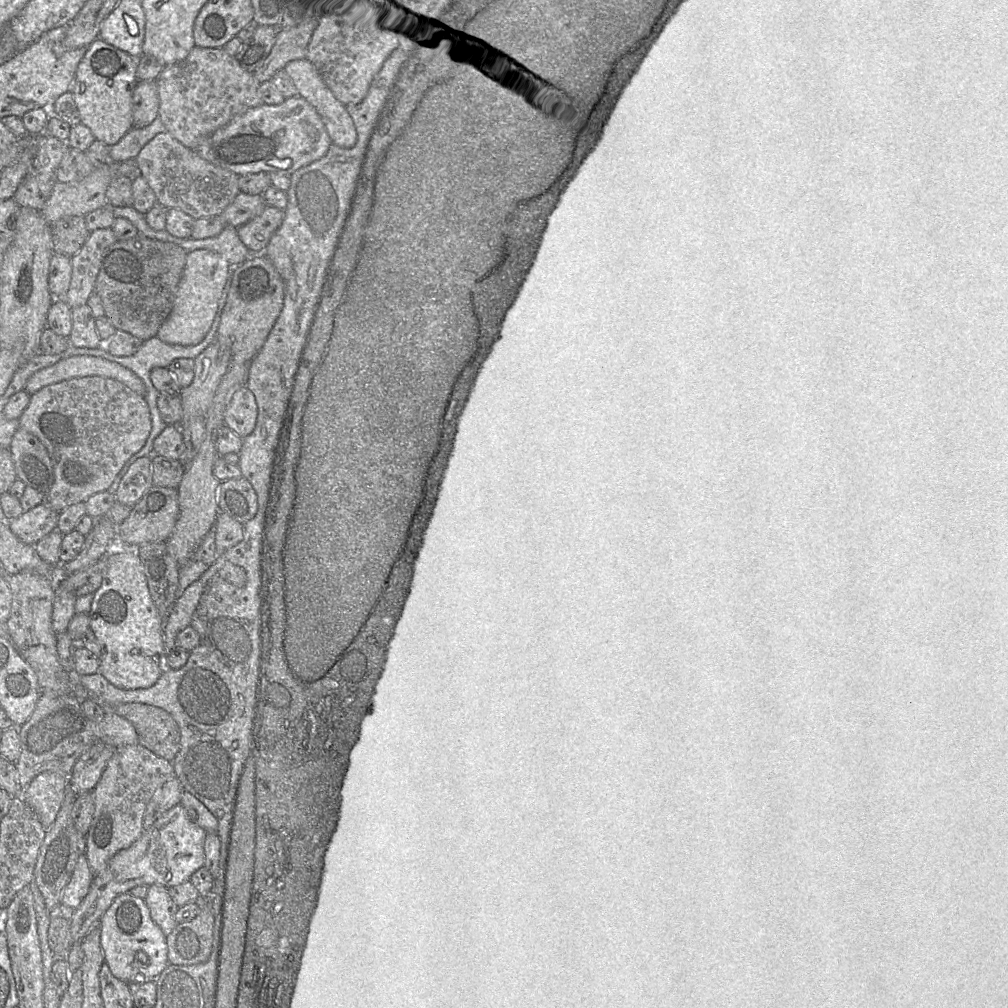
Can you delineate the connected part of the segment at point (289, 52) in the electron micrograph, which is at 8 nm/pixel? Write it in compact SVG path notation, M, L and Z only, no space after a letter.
M314 16L296 26L281 28L270 54L253 72L255 78L261 83L271 80L290 61L306 58L312 35L320 21L321 18Z

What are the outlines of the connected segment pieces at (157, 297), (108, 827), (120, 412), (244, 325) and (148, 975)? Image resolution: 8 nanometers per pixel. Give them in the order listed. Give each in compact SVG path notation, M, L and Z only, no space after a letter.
M138 234L126 240L117 240L102 257L94 291L100 296L105 315L118 330L147 340L157 335L159 328L171 313L187 261L188 252L181 246Z
M141 744L115 749L100 780L91 791L95 811L86 835L85 854L95 875L103 872L119 851L129 848L141 837L147 805L155 792L173 777L172 762L155 755Z
M88 376L53 383L32 394L27 408L19 418L19 428L37 437L48 451L54 470L54 482L45 497L45 503L47 503L54 511L60 513L68 506L85 502L94 494L107 491L125 463L145 445L152 429L152 422L149 406L141 394L117 380L101 376Z
M251 252L250 257L238 265L215 338L230 349L231 360L251 362L256 356L281 312L284 295L284 281L264 252Z
M131 893L118 896L103 914L98 927L104 961L119 980L128 984L155 982L169 965L167 936L152 920L145 899Z

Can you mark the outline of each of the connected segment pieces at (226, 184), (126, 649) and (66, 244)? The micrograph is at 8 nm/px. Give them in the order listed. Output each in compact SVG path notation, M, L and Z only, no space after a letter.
M168 131L154 136L135 157L139 173L154 191L157 203L165 208L179 208L194 219L221 214L239 194L240 175L202 158L195 150L183 145Z
M116 547L106 555L106 573L100 587L93 593L89 628L101 648L99 672L115 687L135 690L153 686L164 669L164 619L156 608L149 591L145 570L137 550Z
M64 216L50 224L53 253L69 257L75 255L83 246L90 231L86 226L85 216Z

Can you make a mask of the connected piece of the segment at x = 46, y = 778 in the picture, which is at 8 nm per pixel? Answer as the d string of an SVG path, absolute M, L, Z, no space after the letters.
M50 771L40 773L22 793L22 798L35 811L46 830L53 825L60 810L68 776Z

